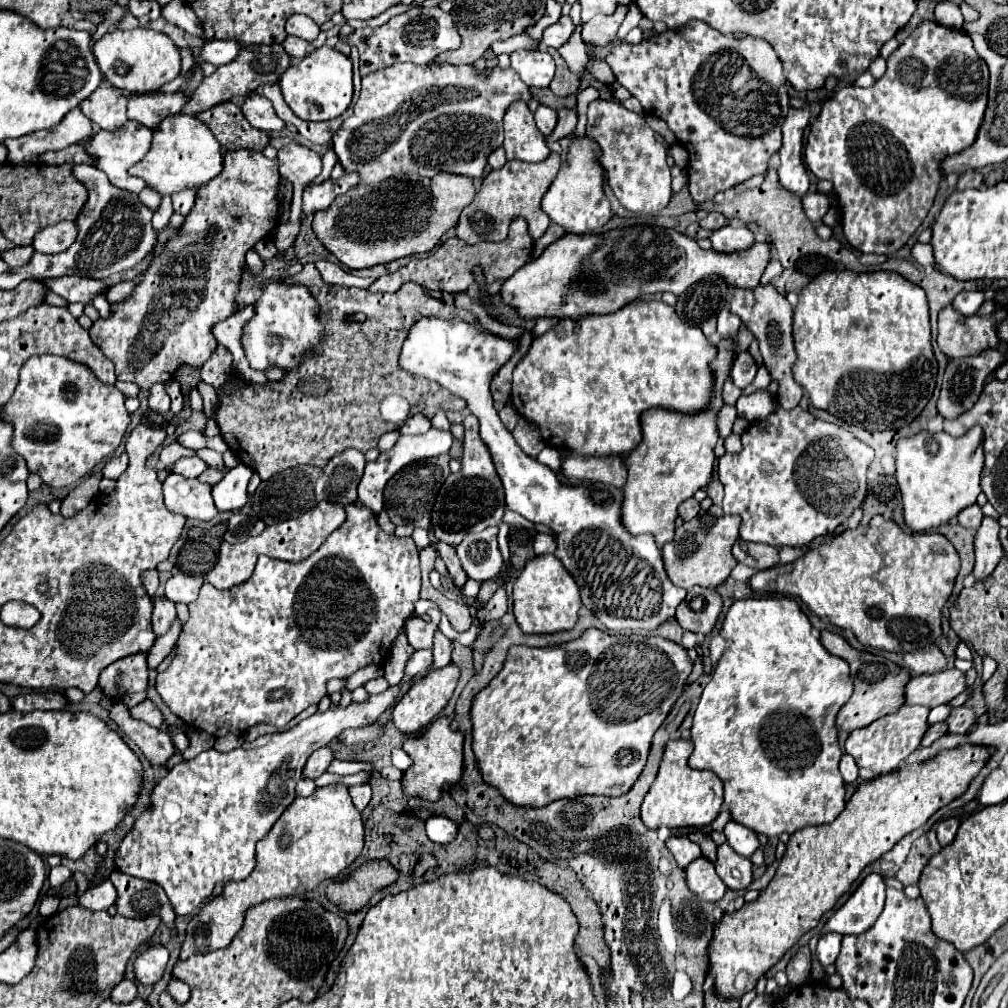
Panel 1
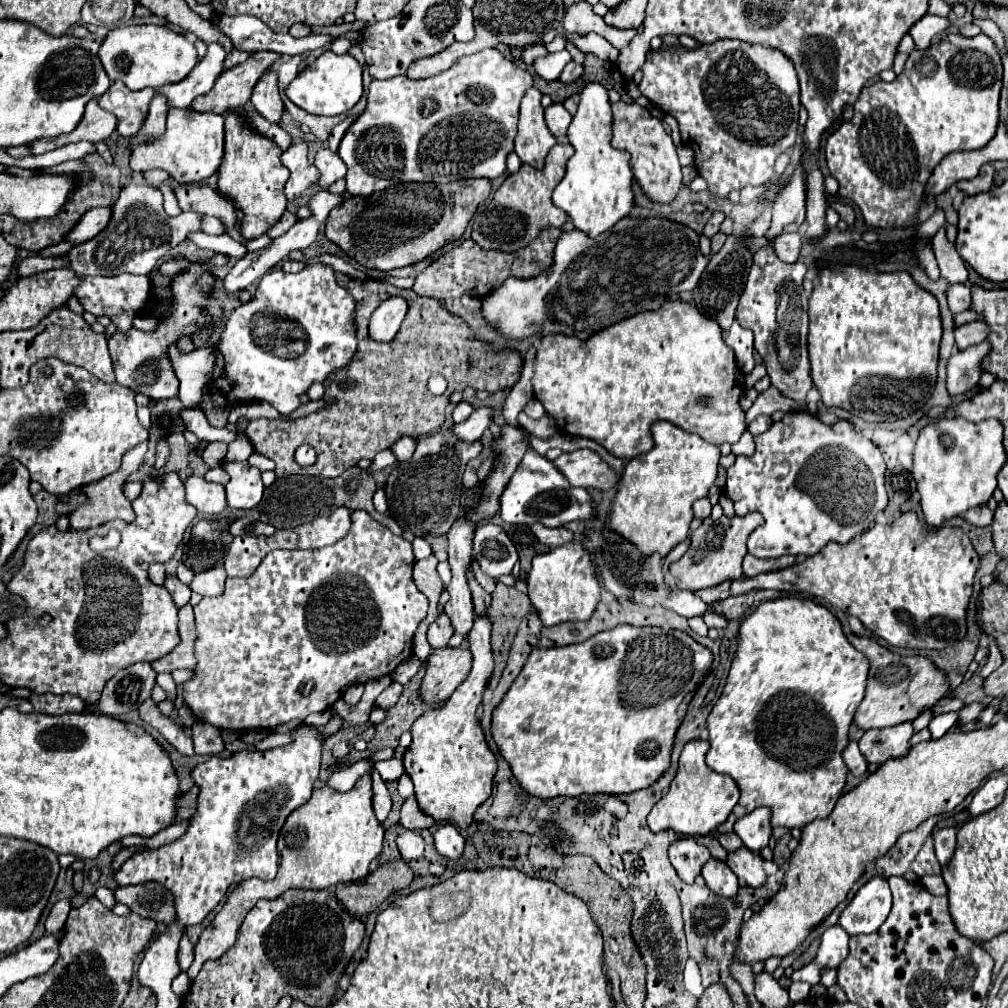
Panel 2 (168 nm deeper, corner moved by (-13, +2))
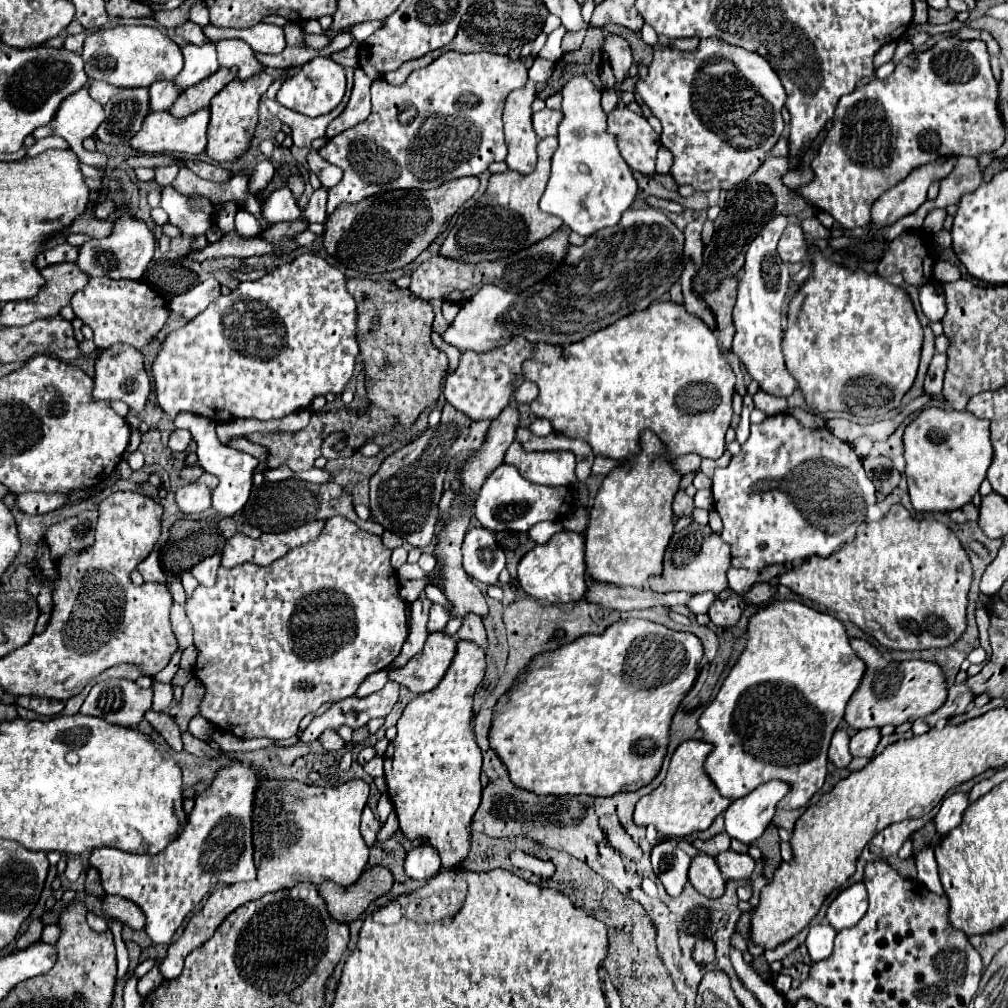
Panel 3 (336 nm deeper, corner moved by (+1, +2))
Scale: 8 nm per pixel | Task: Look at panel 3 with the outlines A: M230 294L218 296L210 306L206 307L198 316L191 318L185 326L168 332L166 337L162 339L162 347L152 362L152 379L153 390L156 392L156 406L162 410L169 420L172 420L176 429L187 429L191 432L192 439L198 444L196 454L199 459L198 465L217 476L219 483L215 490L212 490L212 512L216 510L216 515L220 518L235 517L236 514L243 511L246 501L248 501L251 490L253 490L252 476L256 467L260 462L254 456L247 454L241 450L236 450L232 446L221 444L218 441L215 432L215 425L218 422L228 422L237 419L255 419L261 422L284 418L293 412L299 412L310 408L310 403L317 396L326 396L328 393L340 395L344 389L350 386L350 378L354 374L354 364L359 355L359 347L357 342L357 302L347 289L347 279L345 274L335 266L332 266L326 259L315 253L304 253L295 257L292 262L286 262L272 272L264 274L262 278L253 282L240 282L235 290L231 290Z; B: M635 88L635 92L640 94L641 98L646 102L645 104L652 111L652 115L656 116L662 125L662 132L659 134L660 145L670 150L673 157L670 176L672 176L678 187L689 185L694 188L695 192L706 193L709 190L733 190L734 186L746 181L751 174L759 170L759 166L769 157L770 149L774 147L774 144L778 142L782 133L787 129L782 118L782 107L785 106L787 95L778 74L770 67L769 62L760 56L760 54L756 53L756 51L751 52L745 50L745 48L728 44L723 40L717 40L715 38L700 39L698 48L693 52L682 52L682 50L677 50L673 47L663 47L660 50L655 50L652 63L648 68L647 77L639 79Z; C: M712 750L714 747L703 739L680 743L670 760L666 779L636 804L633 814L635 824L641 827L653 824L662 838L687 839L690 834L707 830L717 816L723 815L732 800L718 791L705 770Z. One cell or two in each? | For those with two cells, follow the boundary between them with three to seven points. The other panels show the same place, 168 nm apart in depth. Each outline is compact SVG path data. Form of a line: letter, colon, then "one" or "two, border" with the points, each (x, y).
A: two, border (173, 421), (178, 413), (187, 411), (208, 417), (217, 422)
B: one
C: one

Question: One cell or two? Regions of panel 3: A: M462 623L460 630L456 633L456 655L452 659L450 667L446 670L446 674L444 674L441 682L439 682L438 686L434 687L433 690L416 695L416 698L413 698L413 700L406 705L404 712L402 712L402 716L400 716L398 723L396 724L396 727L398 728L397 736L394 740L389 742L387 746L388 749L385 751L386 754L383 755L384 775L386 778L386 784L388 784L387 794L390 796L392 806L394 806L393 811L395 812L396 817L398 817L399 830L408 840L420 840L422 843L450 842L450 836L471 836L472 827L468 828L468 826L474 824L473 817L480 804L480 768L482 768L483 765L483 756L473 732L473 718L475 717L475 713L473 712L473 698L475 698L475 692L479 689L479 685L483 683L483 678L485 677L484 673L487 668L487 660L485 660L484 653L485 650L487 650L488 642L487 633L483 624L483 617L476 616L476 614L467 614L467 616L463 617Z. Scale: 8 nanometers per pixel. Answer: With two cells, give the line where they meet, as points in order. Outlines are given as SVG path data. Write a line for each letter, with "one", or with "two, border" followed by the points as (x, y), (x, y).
A: two, border (457, 641), (472, 641), (484, 650)

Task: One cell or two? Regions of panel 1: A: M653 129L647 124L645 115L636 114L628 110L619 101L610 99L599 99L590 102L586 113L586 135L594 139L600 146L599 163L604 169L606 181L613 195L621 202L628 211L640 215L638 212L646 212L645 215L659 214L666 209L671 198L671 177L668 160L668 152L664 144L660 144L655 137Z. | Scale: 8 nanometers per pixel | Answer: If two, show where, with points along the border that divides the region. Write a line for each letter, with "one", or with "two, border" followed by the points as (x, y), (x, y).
A: one

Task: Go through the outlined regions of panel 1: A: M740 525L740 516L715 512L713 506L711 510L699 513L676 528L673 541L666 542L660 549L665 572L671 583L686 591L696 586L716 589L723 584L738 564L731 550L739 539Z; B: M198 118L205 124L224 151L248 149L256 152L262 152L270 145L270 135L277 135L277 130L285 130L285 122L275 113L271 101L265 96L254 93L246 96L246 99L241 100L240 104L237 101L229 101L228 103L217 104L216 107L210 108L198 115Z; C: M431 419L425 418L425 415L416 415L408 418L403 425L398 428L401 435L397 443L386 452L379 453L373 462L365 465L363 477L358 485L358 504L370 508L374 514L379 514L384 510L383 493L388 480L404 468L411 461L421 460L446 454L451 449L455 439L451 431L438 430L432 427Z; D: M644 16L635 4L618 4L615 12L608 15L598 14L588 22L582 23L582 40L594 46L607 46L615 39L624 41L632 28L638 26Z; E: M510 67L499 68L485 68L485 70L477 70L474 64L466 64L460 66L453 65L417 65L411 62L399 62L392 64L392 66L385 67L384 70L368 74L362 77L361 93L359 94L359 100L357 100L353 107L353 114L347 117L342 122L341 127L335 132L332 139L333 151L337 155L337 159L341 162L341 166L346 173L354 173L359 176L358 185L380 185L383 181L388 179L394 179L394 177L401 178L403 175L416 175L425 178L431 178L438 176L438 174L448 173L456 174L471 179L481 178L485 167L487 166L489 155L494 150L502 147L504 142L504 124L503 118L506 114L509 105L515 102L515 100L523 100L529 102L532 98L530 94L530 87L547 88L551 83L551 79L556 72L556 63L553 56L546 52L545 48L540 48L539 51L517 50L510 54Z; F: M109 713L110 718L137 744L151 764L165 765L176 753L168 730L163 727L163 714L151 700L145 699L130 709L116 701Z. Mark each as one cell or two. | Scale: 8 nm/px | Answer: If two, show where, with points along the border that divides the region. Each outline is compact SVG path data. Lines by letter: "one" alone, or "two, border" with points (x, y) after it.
A: one
B: two, border (240, 104), (242, 115), (249, 123), (258, 129), (272, 134)
C: two, border (432, 427), (422, 434), (404, 434), (401, 436)
D: two, border (628, 6), (628, 10), (618, 26), (615, 34), (616, 37)
E: two, border (509, 67), (519, 77), (529, 87)
F: two, border (130, 709), (130, 712), (137, 719), (155, 727), (162, 727)

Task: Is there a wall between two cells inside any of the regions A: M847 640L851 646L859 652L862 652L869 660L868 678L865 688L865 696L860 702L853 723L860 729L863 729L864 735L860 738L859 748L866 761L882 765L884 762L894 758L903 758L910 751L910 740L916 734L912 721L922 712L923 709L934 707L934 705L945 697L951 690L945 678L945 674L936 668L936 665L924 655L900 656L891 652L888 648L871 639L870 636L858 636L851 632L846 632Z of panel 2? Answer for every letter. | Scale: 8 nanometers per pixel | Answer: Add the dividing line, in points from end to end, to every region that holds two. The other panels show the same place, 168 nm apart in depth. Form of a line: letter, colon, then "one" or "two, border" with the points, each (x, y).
A: two, border (911, 722), (906, 720), (895, 725), (871, 728), (865, 731)

